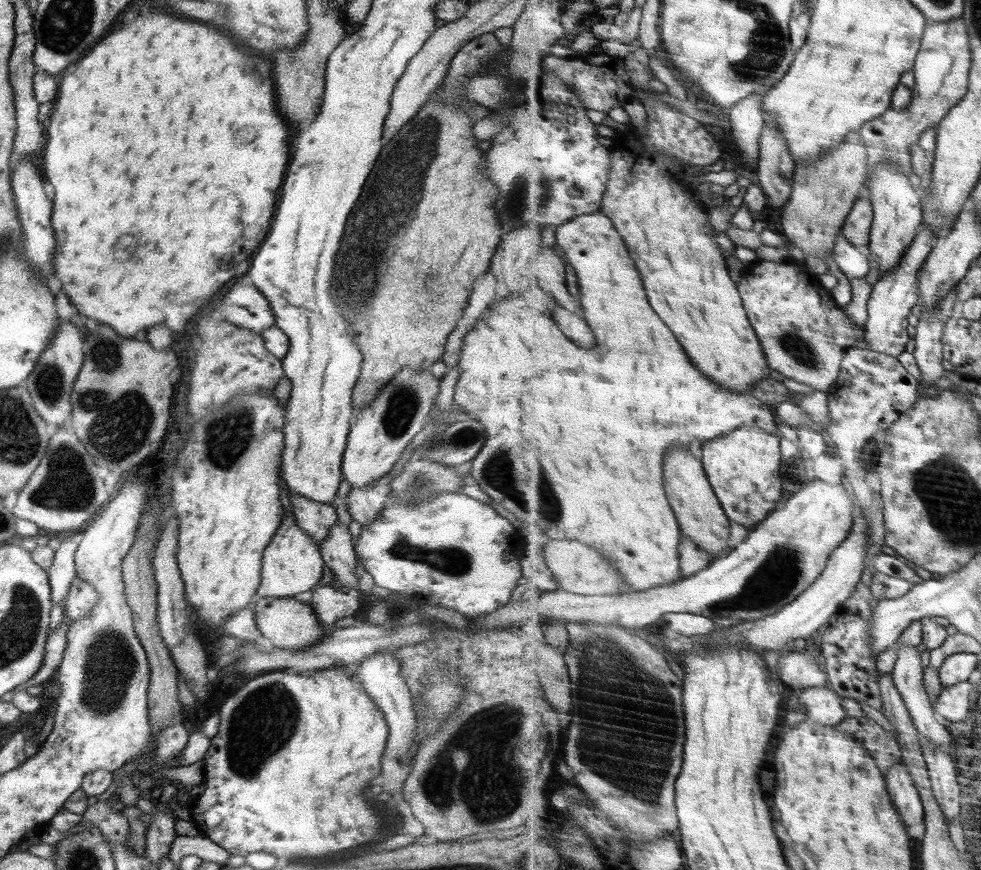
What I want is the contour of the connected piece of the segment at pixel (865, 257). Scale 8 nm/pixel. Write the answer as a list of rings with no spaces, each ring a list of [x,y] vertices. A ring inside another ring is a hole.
[[[846,235],[838,237],[835,259],[848,278],[866,278],[870,274],[871,265],[869,252],[852,244]]]

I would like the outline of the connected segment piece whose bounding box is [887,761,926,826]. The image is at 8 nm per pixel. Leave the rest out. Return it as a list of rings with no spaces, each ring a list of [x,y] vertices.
[[[904,761],[891,767],[887,782],[894,802],[898,802],[898,810],[902,810],[902,818],[906,818],[906,824],[912,826],[925,822],[926,809],[921,790]]]

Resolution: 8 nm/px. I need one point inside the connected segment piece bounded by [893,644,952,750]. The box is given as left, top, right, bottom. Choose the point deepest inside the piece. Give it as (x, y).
(909, 674)

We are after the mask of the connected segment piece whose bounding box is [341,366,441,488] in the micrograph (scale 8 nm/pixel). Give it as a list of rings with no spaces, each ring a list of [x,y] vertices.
[[[407,366],[388,385],[380,388],[376,399],[360,410],[356,425],[350,428],[342,456],[343,479],[351,488],[364,488],[373,480],[390,472],[400,461],[404,449],[428,422],[428,416],[440,393],[441,379],[430,370],[412,370]]]

